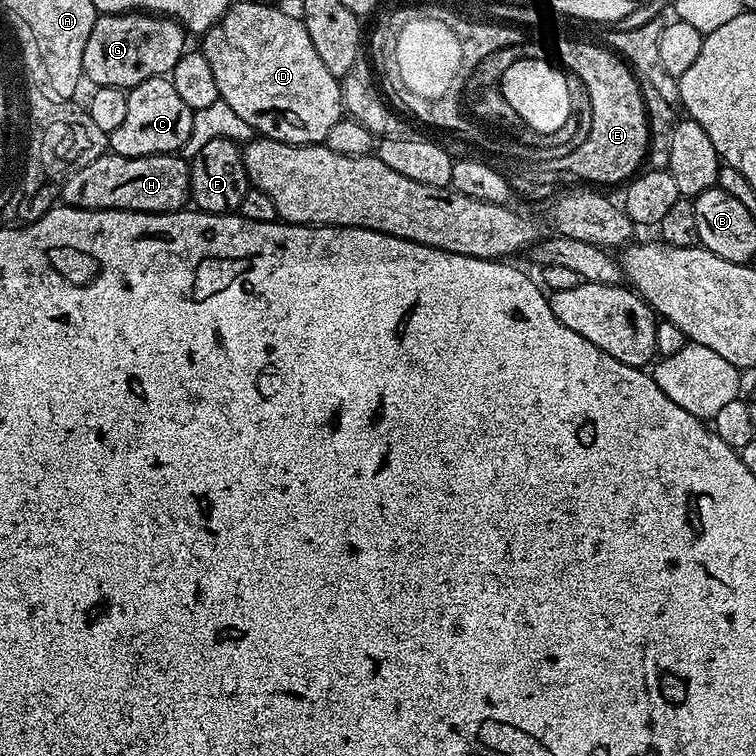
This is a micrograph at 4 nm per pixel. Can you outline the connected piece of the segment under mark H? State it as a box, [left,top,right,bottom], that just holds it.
[62,154,189,212]

